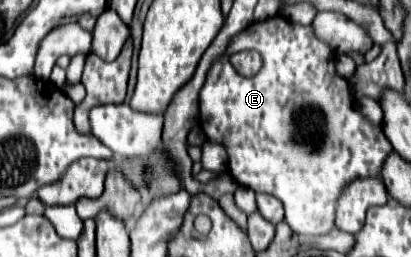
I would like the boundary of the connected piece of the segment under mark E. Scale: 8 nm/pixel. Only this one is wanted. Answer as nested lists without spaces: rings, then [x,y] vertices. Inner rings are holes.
[[[274,16],[232,36],[226,54],[212,62],[200,90],[200,126],[208,140],[222,142],[228,148],[228,172],[238,184],[276,196],[284,204],[284,220],[292,232],[304,236],[332,232],[336,202],[344,186],[362,178],[380,178],[386,158],[394,152],[382,126],[372,124],[356,110],[350,82],[336,74],[334,62],[334,50],[316,38],[312,26]],[[242,50],[256,50],[264,58],[260,72],[252,78],[240,76],[230,64],[230,56]]]

